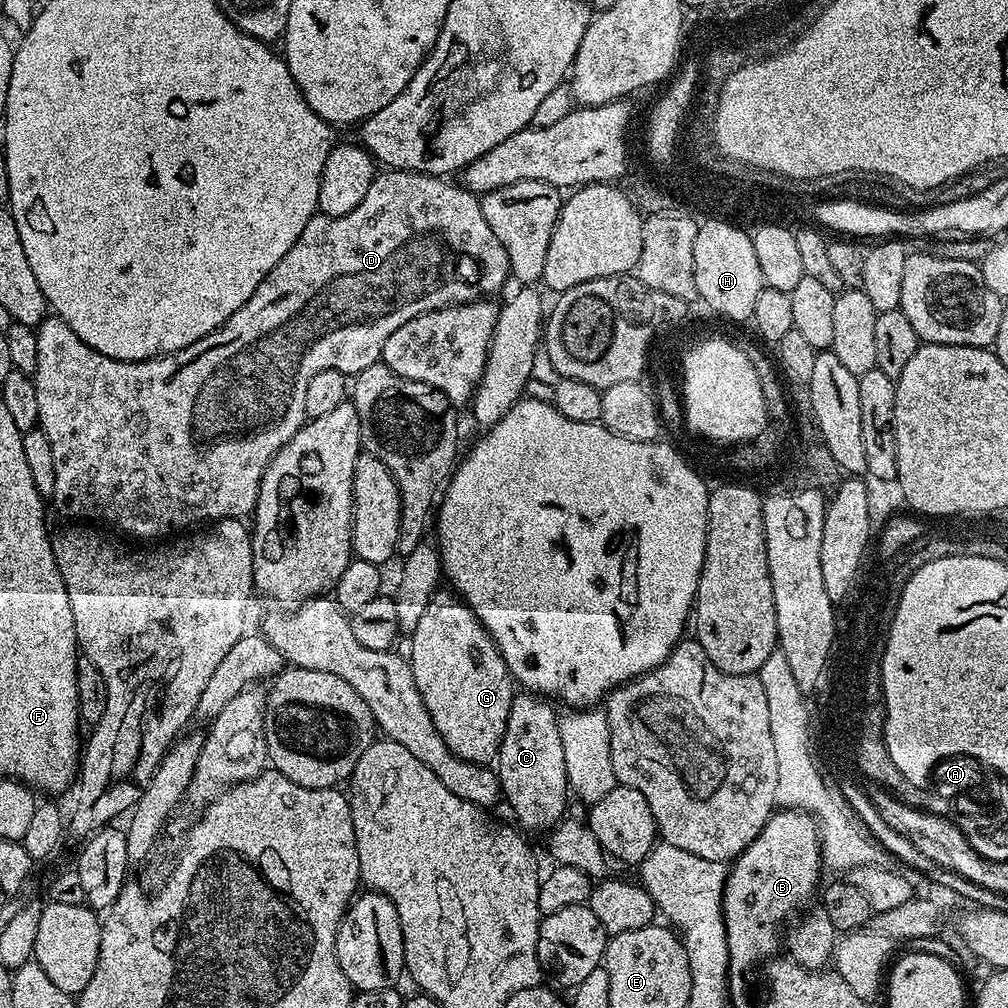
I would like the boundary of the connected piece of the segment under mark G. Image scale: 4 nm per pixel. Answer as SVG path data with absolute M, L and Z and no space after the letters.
M437 590L432 595L422 618L418 618L418 626L410 633L414 686L418 686L418 694L422 694L426 710L430 710L442 742L446 742L458 758L491 765L506 734L514 681L482 622L455 591L447 591Z

